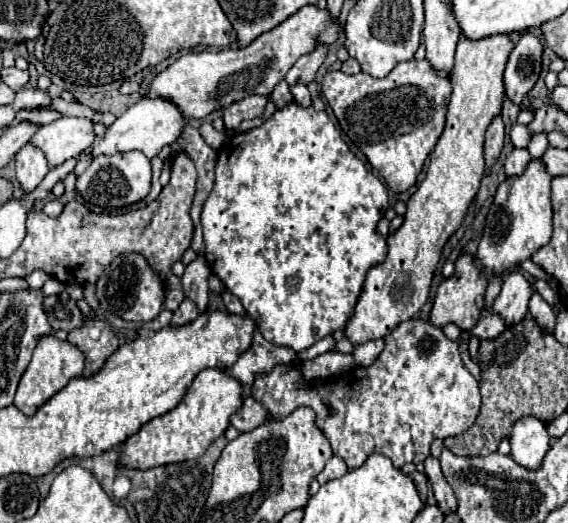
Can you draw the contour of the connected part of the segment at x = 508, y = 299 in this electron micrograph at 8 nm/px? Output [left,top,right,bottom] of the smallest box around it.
[489,270,533,326]

